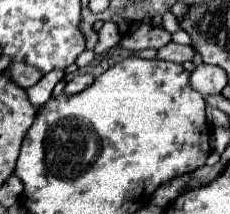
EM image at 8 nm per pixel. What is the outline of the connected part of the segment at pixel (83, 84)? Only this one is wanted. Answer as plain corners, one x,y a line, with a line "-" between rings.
86,73
86,75
76,75
76,77
72,77
72,79
66,83
64,93
68,93
68,95
76,95
76,93
84,91
86,87
90,87
92,83
94,83
94,77
92,77
90,73

